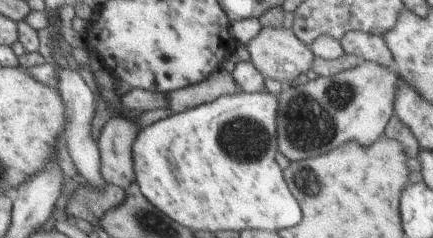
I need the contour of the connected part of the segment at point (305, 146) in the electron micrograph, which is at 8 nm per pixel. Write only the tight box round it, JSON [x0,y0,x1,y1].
[277,61,400,161]

